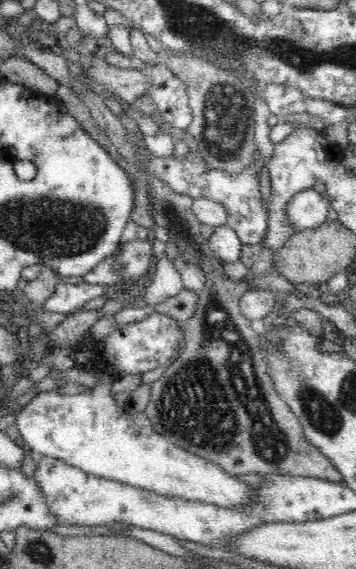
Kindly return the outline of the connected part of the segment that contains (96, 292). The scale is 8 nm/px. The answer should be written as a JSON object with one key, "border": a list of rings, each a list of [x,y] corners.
{"border":[[[80,282],[77,285],[71,283],[61,283],[53,292],[53,295],[46,299],[41,305],[41,309],[51,313],[71,314],[75,309],[83,307],[87,301],[94,297],[105,295],[107,285],[91,285]]]}

